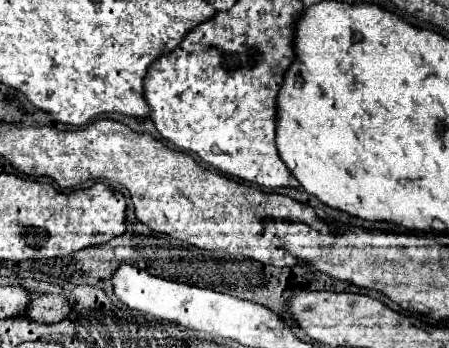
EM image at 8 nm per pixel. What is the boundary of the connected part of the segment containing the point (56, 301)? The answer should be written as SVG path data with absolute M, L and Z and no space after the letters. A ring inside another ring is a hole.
M33 295L25 309L27 319L35 323L57 323L71 311L71 303L61 295Z

